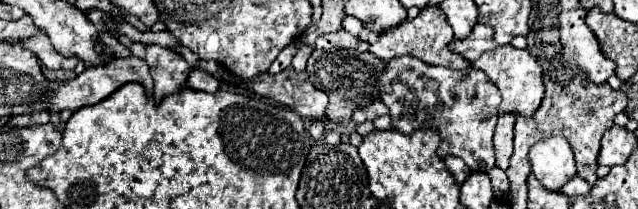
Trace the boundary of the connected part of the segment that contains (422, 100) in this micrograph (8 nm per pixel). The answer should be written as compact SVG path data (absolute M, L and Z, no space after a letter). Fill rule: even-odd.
M400 56L386 64L378 90L382 102L390 110L392 126L398 132L412 134L420 128L436 130L440 134L440 158L446 154L458 156L474 172L488 172L494 168L492 136L498 118L500 94L482 70L472 66L466 70L450 70L424 64L410 56Z

